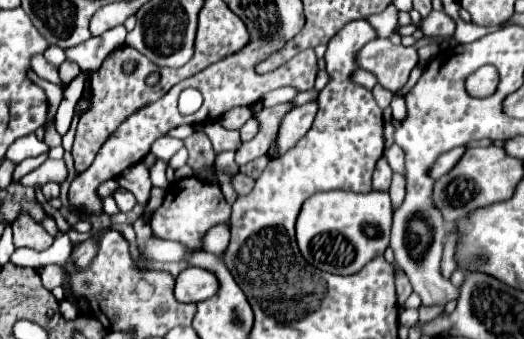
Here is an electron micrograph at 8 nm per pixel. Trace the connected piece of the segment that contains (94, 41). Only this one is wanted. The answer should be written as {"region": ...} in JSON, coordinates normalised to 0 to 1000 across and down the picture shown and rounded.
{"region":[[[219,77],[216,88],[204,88],[200,100],[181,106],[170,124],[158,124],[155,136],[143,136],[139,147],[132,147],[132,171],[151,189],[155,212],[162,212],[166,218],[162,230],[170,236],[174,218],[193,201],[197,177],[219,142],[231,142],[239,130],[239,106],[242,106],[239,77]]]}

